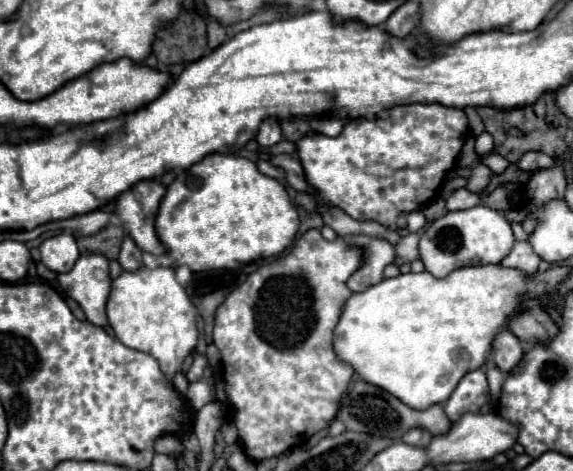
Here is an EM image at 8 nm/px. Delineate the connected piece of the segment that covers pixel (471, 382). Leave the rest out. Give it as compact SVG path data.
M482 369L464 375L444 405L448 417L462 417L464 413L476 413L488 403L488 381Z

